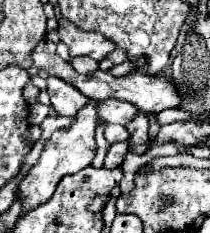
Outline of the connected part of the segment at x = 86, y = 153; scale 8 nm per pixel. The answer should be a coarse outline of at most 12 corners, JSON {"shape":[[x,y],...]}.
{"shape":[[97,100],[53,132],[17,188],[23,214],[53,196],[63,176],[91,166]]}

